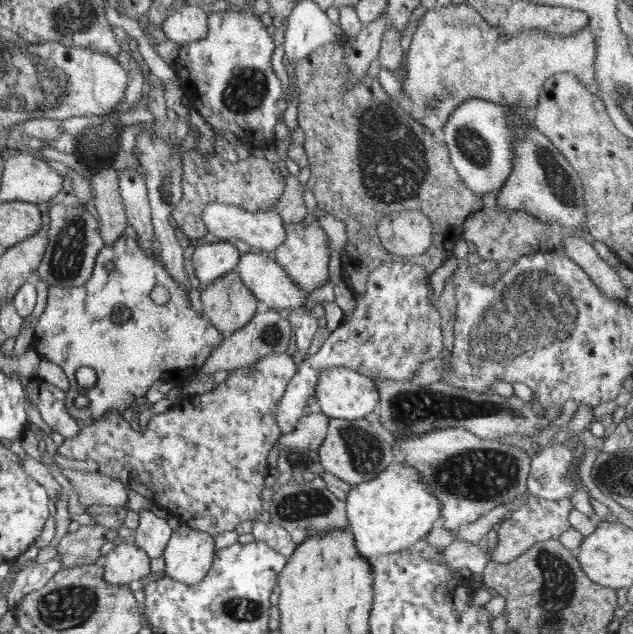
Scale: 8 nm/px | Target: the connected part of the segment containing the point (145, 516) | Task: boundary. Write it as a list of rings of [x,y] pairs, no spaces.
[[[148,509],[138,512],[139,527],[134,530],[131,540],[152,559],[163,556],[167,542],[174,532],[167,523],[167,518],[159,518]]]

